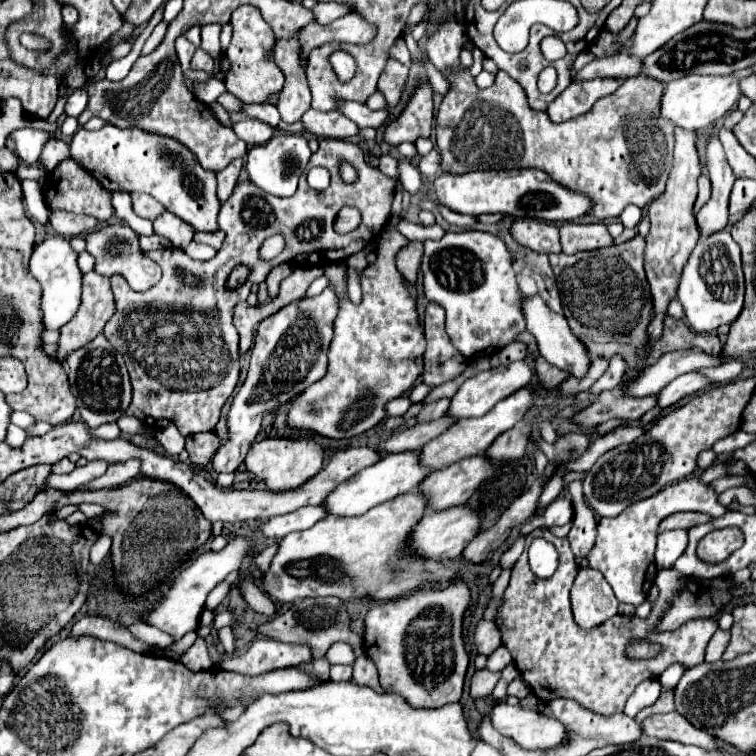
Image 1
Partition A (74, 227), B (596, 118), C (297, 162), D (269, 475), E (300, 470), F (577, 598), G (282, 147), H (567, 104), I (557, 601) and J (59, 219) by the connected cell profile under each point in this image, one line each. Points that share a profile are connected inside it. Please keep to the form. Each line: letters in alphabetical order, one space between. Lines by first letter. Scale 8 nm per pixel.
A J
B
C G
D E
F
H
I

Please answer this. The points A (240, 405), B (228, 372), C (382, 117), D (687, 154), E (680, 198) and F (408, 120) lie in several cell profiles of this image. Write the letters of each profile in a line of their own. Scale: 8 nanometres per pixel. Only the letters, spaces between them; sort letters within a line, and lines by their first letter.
A
B
C
D E
F

